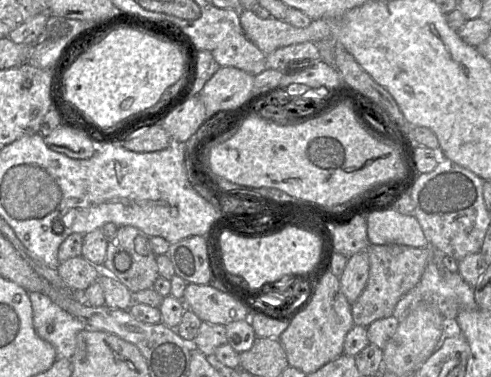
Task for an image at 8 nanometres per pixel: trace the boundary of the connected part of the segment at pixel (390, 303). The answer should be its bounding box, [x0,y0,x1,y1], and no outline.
[351,244,433,327]

